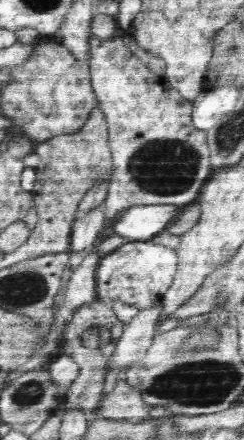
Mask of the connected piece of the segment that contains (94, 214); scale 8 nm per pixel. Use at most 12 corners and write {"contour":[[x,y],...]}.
{"contour":[[105,205],[71,223],[69,251],[94,245],[105,227]]}

